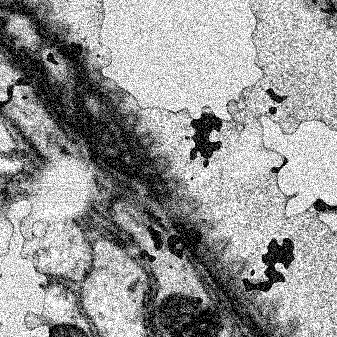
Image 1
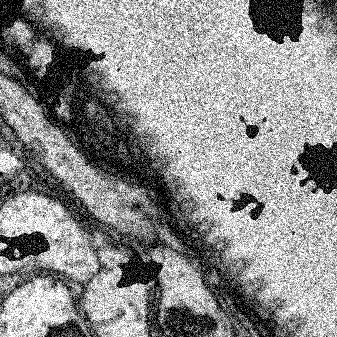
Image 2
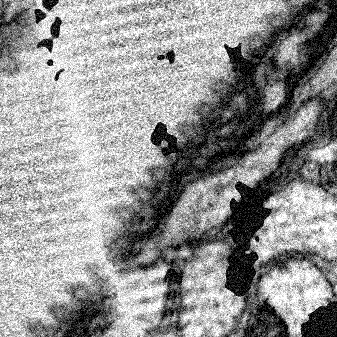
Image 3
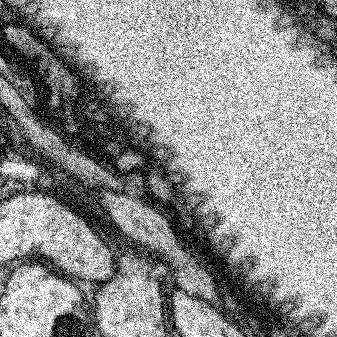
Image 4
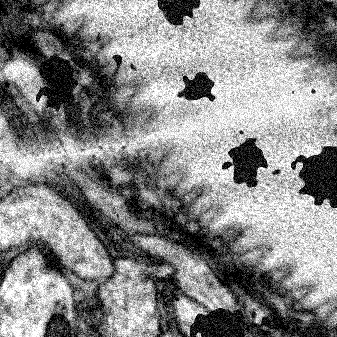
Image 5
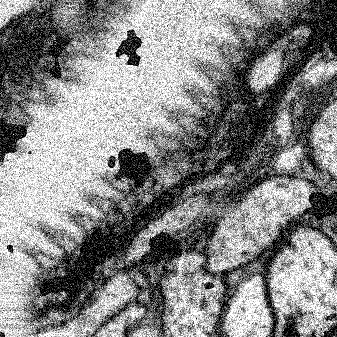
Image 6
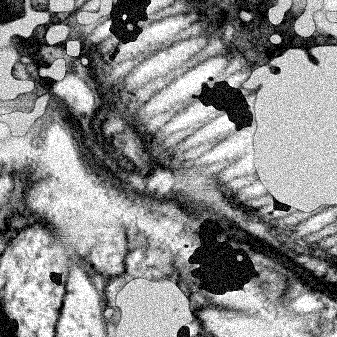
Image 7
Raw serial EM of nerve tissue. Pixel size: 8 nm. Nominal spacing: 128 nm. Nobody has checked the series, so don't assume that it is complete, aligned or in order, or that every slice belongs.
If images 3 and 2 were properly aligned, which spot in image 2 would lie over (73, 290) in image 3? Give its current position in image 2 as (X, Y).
(267, 280)

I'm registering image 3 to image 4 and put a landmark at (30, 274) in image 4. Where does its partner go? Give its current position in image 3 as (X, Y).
(302, 261)

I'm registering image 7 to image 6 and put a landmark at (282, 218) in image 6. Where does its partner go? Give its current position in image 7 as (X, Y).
(54, 228)

